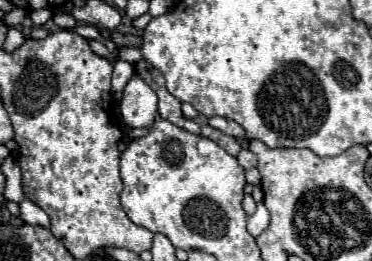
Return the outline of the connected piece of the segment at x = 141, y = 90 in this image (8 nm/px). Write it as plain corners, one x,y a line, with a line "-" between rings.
133,76
123,90
119,110
129,128
151,128
157,116
157,94
139,76

